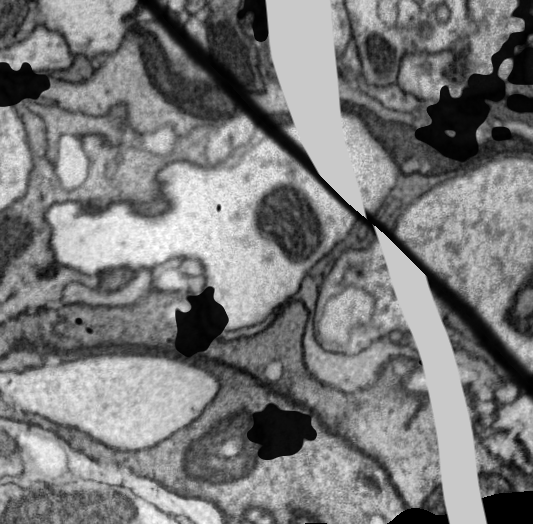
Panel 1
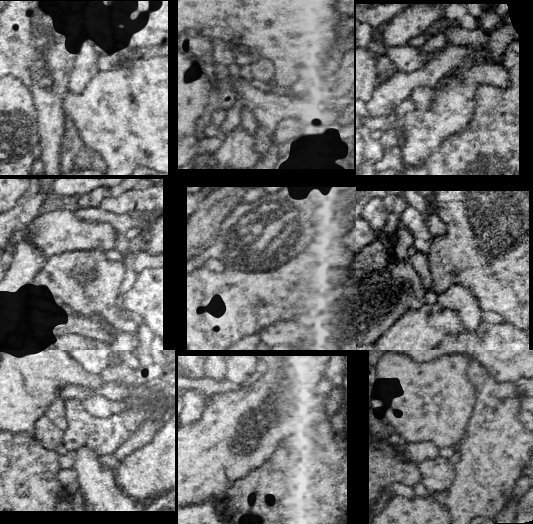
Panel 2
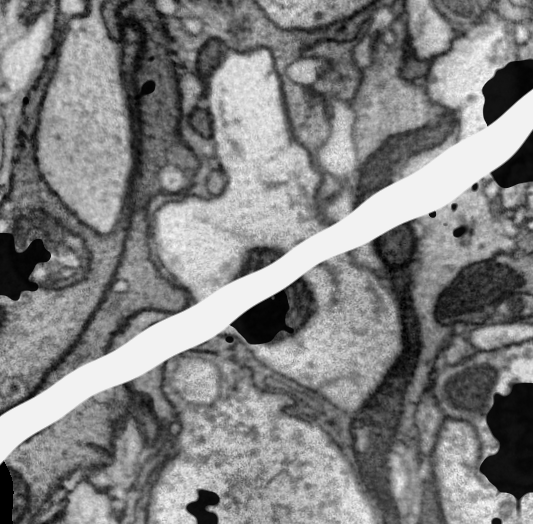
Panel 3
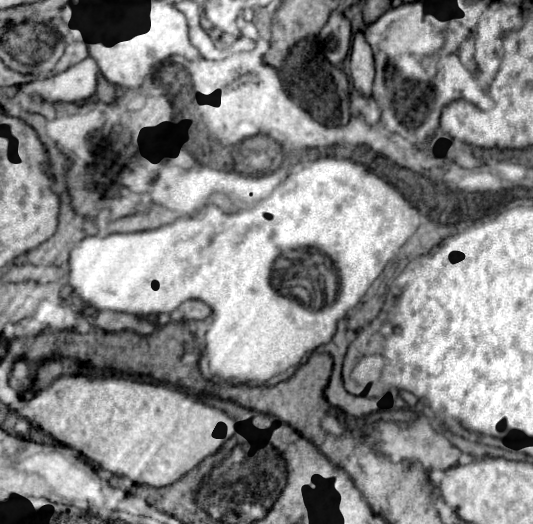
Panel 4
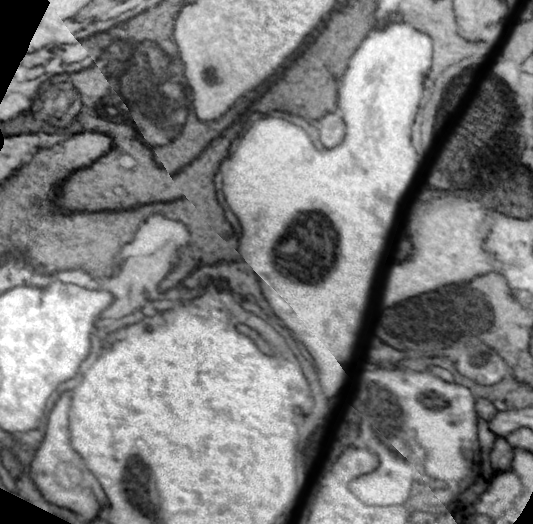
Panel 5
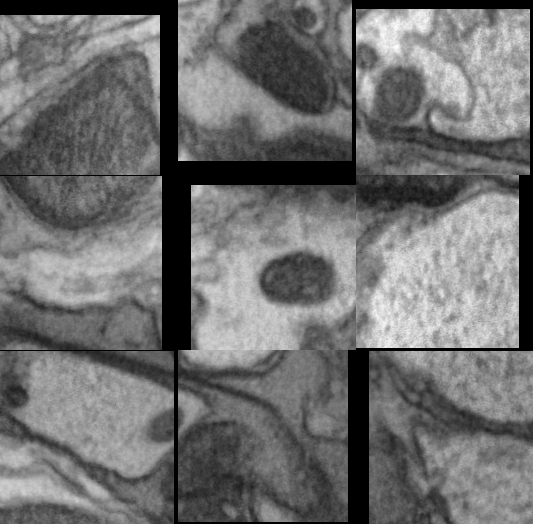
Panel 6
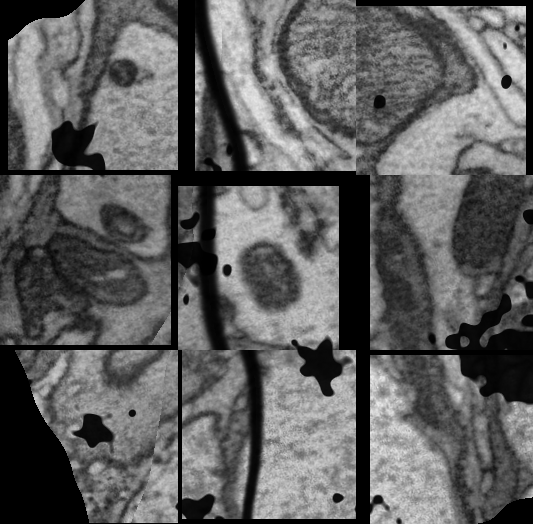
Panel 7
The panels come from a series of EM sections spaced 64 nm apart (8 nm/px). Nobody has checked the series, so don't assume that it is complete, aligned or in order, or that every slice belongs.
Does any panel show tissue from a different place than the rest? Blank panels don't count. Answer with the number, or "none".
2

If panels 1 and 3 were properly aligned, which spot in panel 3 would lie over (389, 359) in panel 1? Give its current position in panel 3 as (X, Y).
(153, 425)

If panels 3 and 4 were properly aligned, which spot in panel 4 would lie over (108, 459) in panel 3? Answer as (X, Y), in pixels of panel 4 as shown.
(435, 467)

